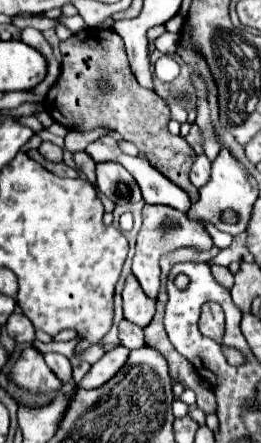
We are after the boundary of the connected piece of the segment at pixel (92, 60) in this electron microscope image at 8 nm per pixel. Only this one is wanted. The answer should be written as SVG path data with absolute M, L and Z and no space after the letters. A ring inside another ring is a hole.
M84 29L62 41L60 53L60 77L44 99L44 107L50 117L74 131L90 131L102 125L112 127L126 141L134 143L140 155L144 155L164 177L182 187L190 195L190 201L198 199L198 189L188 179L196 153L184 137L170 135L170 109L166 107L166 103L154 91L140 87L134 79L134 73L128 67L126 51L122 47L122 37L112 29ZM100 77L112 81L112 95L106 95L96 87L96 81Z

